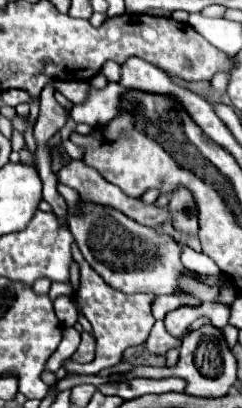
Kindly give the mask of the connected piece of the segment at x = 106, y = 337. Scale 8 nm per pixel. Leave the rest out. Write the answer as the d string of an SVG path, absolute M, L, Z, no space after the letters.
M73 243L71 245L71 253L73 253L73 259L79 263L81 267L81 279L79 279L79 291L77 291L77 297L75 303L81 311L83 317L87 317L87 321L91 323L93 331L95 331L95 337L97 337L97 355L95 355L95 361L89 363L89 365L78 365L77 362L71 358L63 362L63 367L67 373L75 373L75 375L97 375L101 369L105 367L113 367L121 361L123 357L123 351L127 347L135 347L135 345L141 345L147 341L149 337L149 331L155 323L155 317L151 313L151 305L155 301L155 295L145 295L145 293L135 293L135 295L125 295L125 293L119 293L115 291L113 287L109 287L91 267L89 263L83 259L79 247Z

